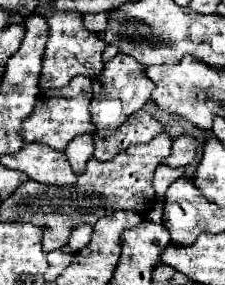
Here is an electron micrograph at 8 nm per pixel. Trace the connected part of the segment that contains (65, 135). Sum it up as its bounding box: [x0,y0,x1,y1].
[21,76,93,150]

